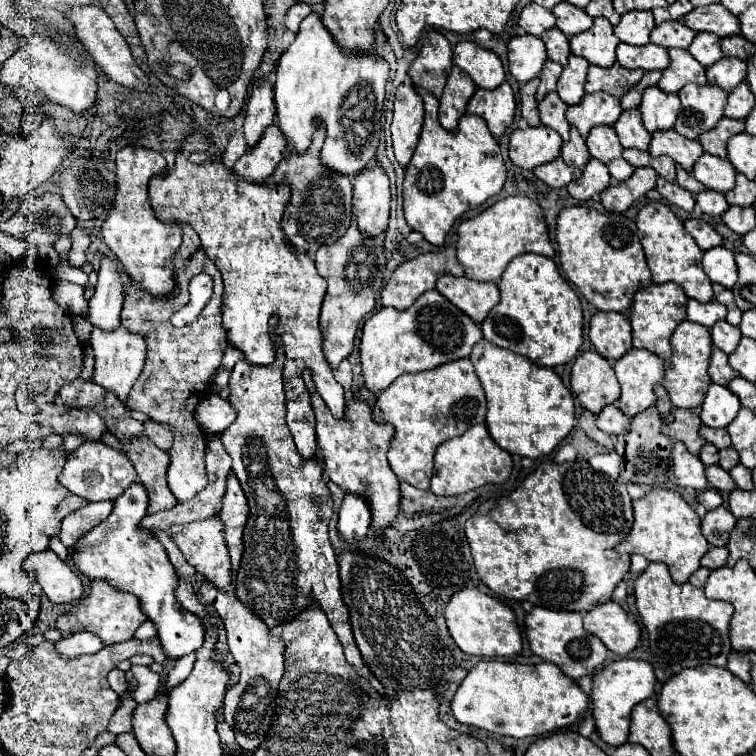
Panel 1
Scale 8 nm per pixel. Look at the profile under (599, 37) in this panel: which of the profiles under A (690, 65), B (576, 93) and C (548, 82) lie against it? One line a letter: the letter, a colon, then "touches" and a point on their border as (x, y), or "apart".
A: apart
B: touches (582, 57)
C: apart

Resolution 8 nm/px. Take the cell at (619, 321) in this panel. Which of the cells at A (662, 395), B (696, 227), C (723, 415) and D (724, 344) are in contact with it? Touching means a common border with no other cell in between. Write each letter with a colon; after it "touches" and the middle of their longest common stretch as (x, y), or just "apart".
A: apart
B: apart
C: apart
D: apart

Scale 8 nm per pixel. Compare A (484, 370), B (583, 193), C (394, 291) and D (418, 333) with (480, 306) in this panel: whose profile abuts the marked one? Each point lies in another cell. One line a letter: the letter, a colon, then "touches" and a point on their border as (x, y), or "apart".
A: apart
B: apart
C: touches (444, 274)
D: touches (457, 307)

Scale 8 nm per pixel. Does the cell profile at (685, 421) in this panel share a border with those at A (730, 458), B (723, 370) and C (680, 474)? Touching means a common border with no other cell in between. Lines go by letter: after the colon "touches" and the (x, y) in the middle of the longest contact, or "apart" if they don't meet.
A: apart
B: apart
C: touches (686, 447)

